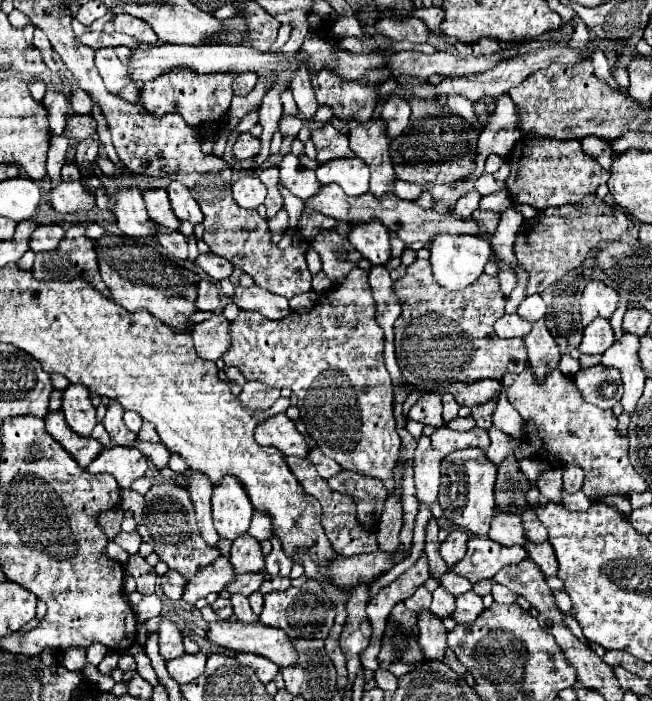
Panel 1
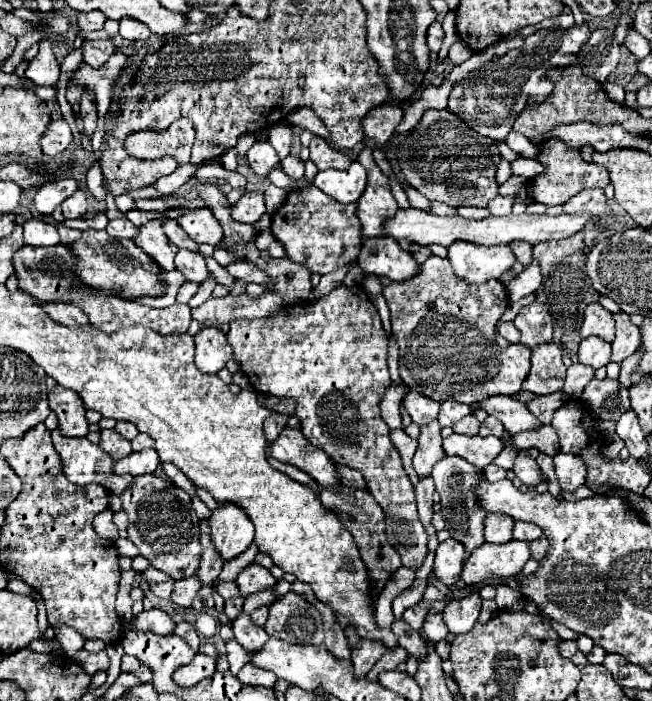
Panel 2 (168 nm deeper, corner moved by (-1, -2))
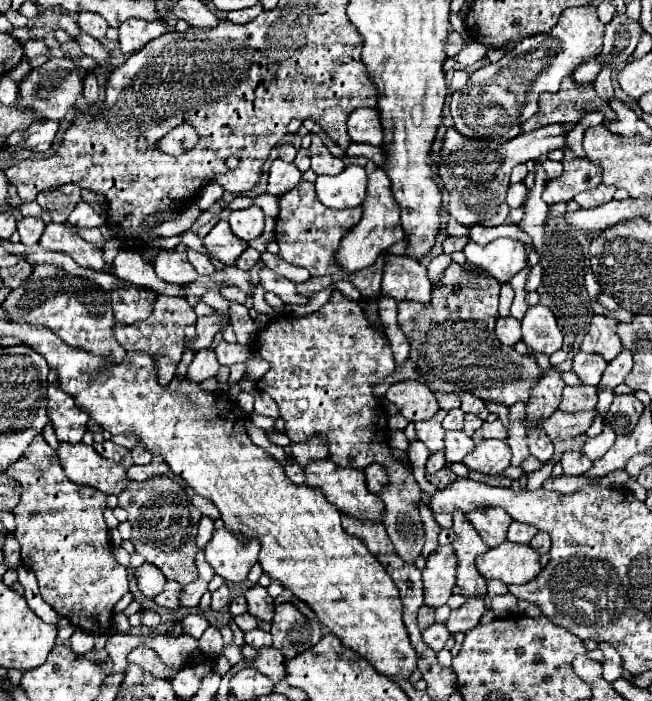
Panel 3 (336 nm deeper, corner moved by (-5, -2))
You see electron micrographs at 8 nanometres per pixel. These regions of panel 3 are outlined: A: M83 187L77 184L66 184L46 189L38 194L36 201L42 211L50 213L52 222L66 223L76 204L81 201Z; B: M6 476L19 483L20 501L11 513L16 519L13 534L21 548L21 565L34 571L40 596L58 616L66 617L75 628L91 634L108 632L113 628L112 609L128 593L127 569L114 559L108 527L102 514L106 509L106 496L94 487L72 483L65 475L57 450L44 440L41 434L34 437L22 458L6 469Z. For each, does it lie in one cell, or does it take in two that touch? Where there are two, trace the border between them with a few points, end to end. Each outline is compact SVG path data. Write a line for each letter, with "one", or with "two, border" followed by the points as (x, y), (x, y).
A: one
B: one

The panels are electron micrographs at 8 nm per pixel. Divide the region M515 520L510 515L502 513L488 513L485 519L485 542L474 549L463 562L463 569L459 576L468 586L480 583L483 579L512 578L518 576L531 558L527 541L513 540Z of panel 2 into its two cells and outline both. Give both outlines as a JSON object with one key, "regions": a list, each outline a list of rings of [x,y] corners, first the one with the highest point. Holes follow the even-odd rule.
{"regions":[[[[488,513],[485,519],[485,542],[494,544],[509,543],[513,540],[515,520],[510,515]]],[[[512,540],[503,544],[484,542],[465,558],[459,578],[467,586],[492,577],[512,578],[521,573],[530,558],[527,541]]]]}

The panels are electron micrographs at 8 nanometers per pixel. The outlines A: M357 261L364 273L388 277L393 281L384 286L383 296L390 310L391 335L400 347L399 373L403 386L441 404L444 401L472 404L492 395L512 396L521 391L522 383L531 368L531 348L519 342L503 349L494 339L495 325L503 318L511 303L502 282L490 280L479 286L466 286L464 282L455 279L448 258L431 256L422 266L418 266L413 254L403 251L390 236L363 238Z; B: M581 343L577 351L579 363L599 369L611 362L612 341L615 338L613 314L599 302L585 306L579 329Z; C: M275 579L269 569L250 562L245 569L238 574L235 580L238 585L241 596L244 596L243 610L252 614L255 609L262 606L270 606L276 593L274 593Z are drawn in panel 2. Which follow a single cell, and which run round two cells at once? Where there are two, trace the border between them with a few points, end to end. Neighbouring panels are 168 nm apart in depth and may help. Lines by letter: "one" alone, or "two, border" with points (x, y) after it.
A: two, border (420, 266), (408, 278), (393, 282)
B: two, border (581, 338), (593, 334), (603, 338), (610, 344)
C: two, border (272, 586), (251, 592), (245, 598)

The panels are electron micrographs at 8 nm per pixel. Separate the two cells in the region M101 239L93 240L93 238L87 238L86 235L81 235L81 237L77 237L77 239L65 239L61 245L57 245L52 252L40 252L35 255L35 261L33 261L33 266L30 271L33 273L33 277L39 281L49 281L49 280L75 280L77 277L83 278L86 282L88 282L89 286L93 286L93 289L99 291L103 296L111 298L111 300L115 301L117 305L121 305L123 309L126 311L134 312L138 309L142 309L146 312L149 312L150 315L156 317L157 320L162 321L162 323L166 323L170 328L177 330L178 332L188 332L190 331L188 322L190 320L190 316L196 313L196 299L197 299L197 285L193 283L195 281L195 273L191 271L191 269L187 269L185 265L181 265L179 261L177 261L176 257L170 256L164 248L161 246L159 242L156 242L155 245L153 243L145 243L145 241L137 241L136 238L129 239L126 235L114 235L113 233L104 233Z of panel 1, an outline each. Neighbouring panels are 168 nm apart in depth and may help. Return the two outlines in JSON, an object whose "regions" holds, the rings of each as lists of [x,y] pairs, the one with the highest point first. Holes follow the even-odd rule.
{"regions":[[[[104,233],[103,237],[101,239],[96,239],[95,246],[96,246],[96,253],[97,253],[97,261],[99,265],[99,272],[101,274],[101,277],[107,287],[110,291],[110,298],[111,300],[115,301],[117,305],[121,305],[123,309],[126,309],[126,311],[134,312],[138,309],[142,309],[146,312],[149,312],[150,315],[153,315],[153,317],[156,317],[157,320],[162,321],[162,323],[166,323],[169,325],[170,328],[173,328],[174,330],[177,330],[178,332],[188,332],[190,331],[188,322],[190,320],[190,316],[192,316],[194,313],[196,313],[196,299],[197,299],[197,285],[193,283],[195,281],[195,273],[191,271],[191,269],[187,269],[185,265],[181,265],[179,261],[177,261],[176,257],[170,256],[164,248],[161,246],[159,242],[156,242],[155,245],[153,243],[145,243],[145,241],[137,241],[136,238],[129,239],[129,237],[126,237],[126,235],[114,235],[113,233]]],[[[86,235],[65,239],[52,252],[37,253],[30,271],[39,281],[83,278],[93,289],[110,298],[109,288],[99,272],[95,240]]]]}

